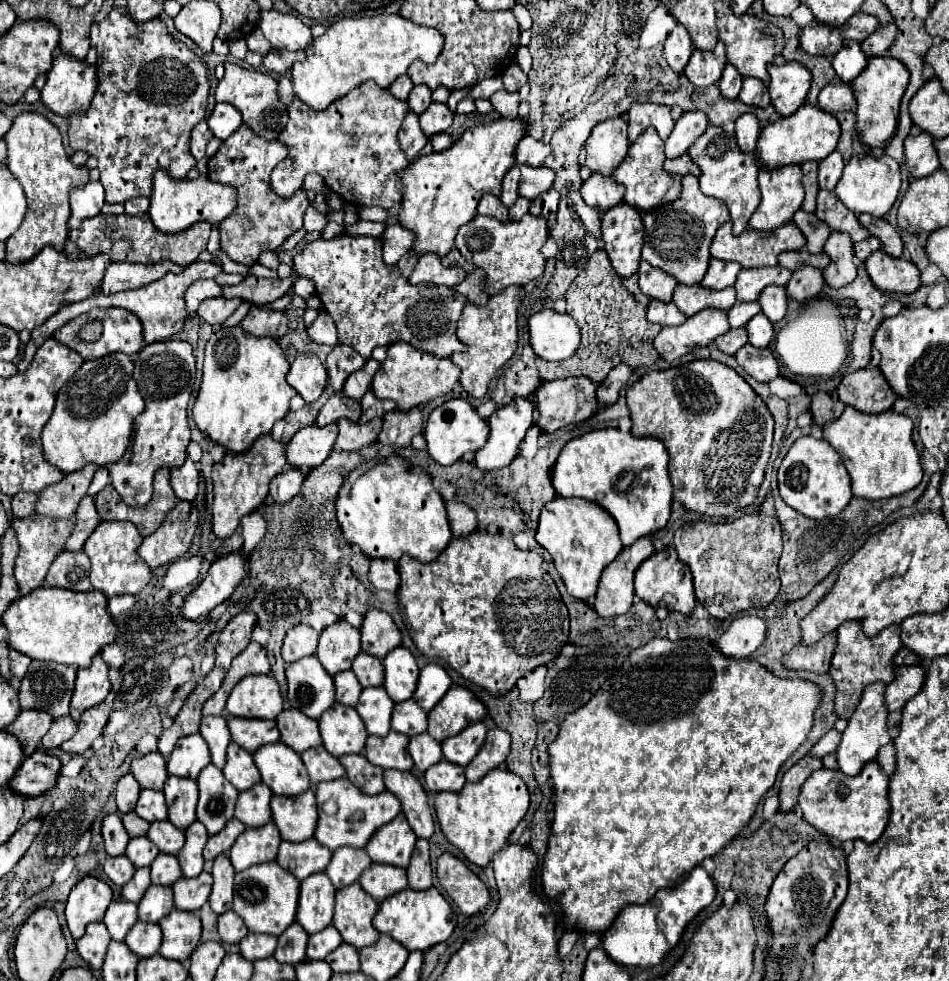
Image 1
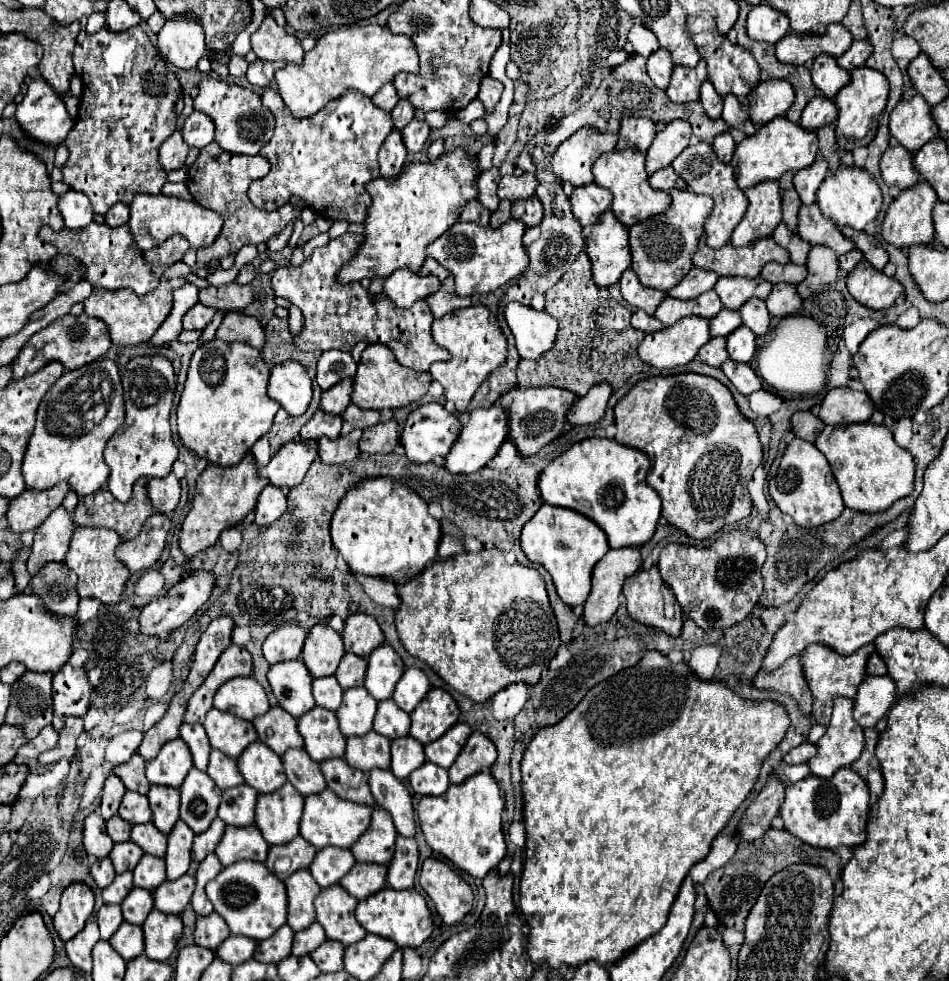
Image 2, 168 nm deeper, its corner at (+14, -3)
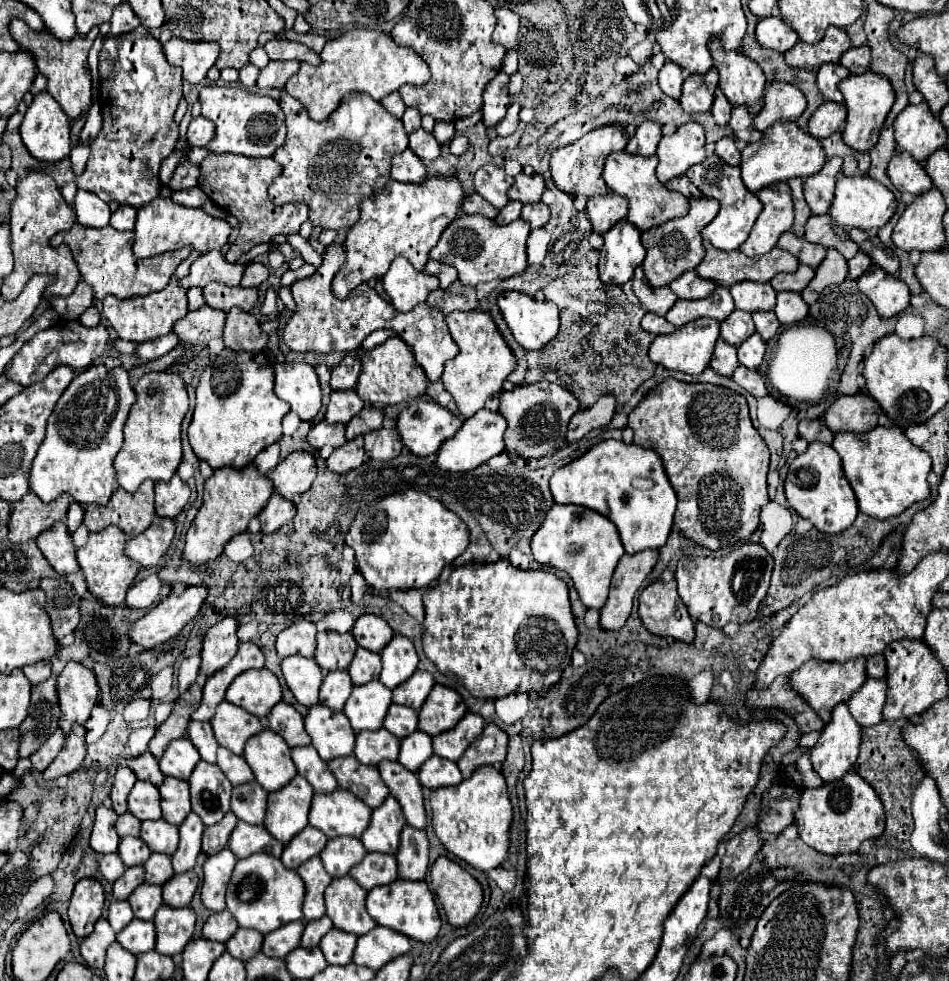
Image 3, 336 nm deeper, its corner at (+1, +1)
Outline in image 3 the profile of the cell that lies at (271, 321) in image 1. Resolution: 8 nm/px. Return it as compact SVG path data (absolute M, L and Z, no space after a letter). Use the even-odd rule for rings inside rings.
M232 308L224 326L224 344L232 350L264 350L268 336L262 332L260 322L254 314L240 308Z

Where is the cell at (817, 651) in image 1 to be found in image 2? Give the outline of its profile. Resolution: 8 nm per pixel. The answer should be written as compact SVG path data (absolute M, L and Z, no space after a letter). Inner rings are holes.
M797 656L789 658L781 668L777 668L777 672L757 672L757 676L753 678L753 686L761 690L787 692L797 702L803 716L811 714L813 698L809 696L809 688L805 688L805 678L801 676L801 664L797 664Z

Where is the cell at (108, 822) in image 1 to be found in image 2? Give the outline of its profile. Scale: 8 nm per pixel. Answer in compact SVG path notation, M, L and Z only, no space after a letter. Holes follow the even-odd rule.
M89 814L83 822L83 846L87 854L95 858L105 858L109 856L113 848L113 840L105 832L105 820L99 814Z

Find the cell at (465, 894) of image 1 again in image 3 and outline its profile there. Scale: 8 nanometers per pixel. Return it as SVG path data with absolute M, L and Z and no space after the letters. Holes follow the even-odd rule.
M440 856L430 870L430 880L452 926L464 926L478 914L484 900L482 886L458 862Z

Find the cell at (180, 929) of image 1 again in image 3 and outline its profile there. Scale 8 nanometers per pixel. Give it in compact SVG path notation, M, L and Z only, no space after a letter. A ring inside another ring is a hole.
M162 904L154 916L156 926L156 952L166 956L182 954L194 934L196 916L192 908L172 908Z

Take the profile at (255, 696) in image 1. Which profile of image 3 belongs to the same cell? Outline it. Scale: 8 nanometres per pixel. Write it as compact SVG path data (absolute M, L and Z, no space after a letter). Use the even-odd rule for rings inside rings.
M248 670L234 678L226 690L226 700L264 718L282 700L282 688L270 670Z

